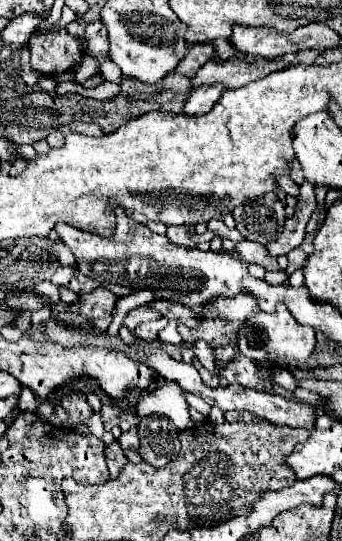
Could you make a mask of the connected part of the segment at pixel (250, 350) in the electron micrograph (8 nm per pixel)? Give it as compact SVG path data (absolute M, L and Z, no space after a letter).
M278 305L274 313L256 311L244 321L244 325L238 331L238 349L240 349L240 353L244 353L246 357L250 357L254 361L268 361L268 359L278 361L278 363L306 361L316 347L314 335L316 335L314 329L300 325L290 315L286 305Z

